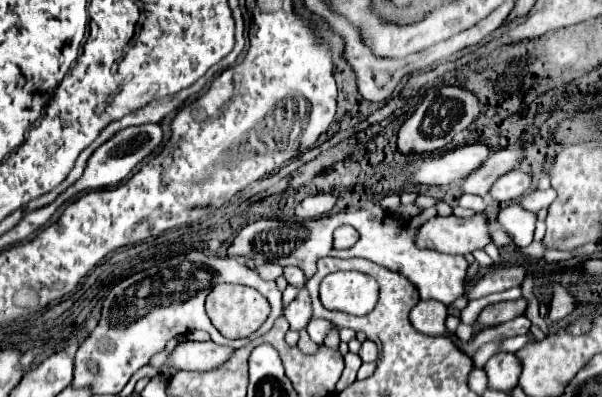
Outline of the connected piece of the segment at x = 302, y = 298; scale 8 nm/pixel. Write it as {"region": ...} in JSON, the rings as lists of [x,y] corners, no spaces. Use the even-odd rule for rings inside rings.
{"region":[[[302,289],[289,305],[286,307],[284,317],[290,323],[290,329],[300,331],[302,327],[308,325],[310,317],[312,317],[311,298],[307,290]]]}

